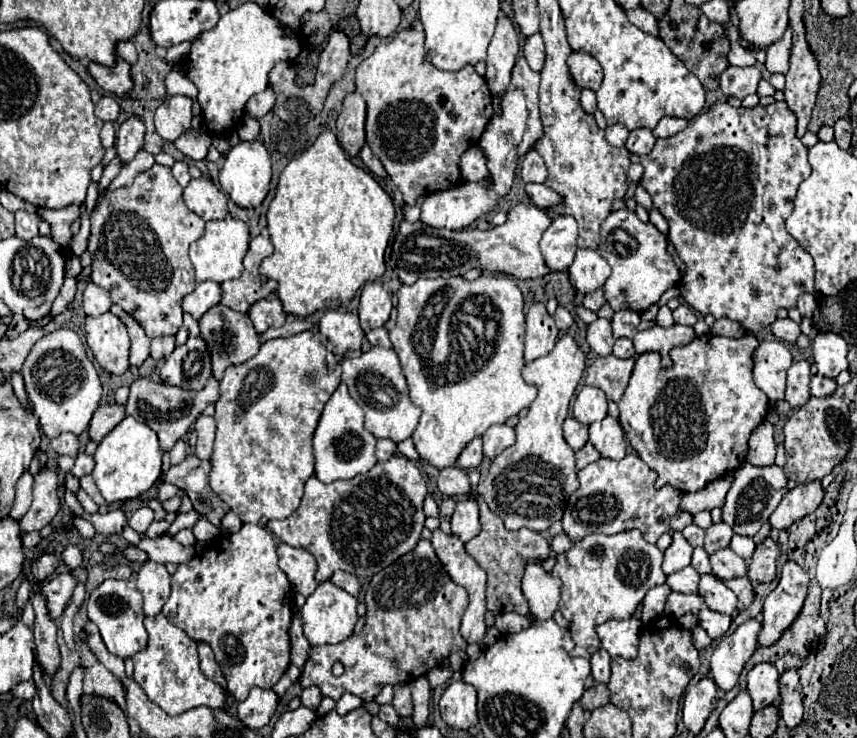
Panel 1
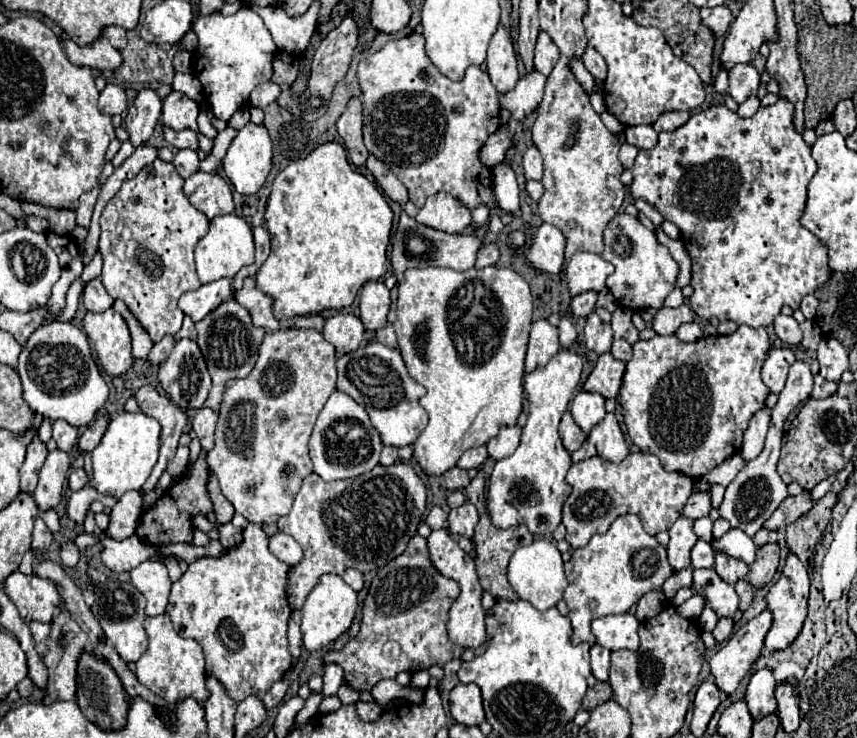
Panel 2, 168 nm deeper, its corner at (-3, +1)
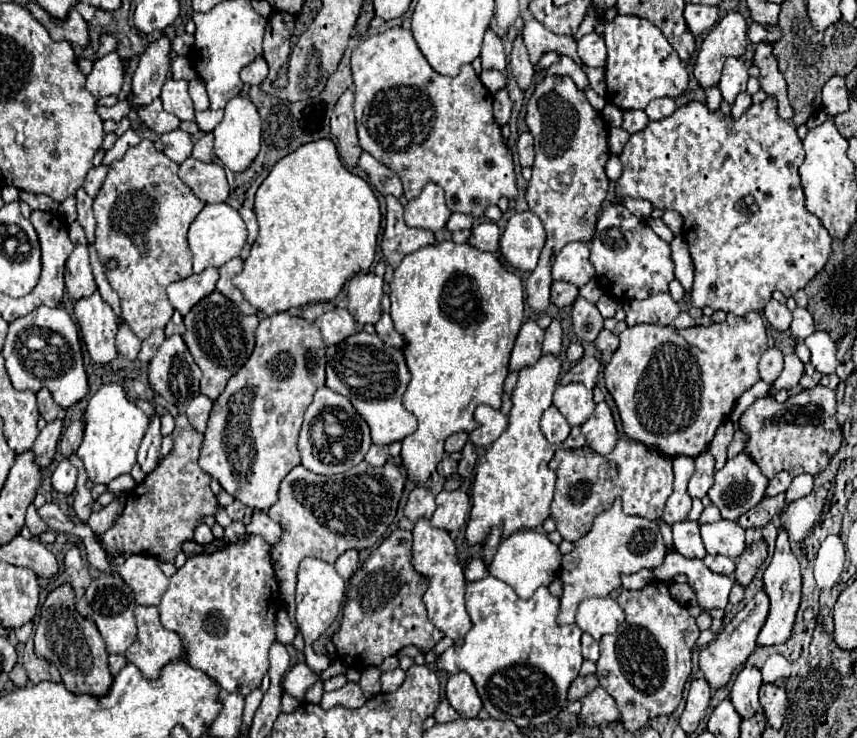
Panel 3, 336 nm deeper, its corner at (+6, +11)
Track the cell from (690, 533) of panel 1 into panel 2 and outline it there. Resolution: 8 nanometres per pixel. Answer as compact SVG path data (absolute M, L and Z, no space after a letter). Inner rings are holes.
M702 517L702 519L696 519L694 521L694 533L702 539L702 541L712 541L712 521L708 517Z

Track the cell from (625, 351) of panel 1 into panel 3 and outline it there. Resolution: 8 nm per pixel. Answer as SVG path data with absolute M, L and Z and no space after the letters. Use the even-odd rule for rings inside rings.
M603 329L603 331L599 333L599 337L595 339L595 347L601 351L601 355L603 355L603 363L607 363L607 361L611 359L613 351L619 347L619 339L617 339L611 331Z

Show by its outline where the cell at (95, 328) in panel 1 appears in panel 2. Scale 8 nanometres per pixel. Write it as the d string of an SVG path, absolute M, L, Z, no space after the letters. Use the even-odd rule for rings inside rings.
M114 309L104 313L86 313L84 331L88 333L90 343L98 353L98 361L102 369L112 375L124 375L132 363L132 339L122 315Z

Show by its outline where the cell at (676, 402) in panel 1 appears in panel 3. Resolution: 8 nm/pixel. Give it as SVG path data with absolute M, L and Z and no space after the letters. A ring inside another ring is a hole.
M749 311L743 317L727 315L725 323L713 323L709 327L673 329L641 323L635 327L627 327L623 333L619 333L619 341L621 343L611 361L605 365L603 375L605 387L617 403L627 437L647 447L659 449L667 457L675 457L681 453L697 457L709 447L715 429L723 421L727 421L737 397L747 387L759 381L757 365L763 351L767 349L767 329L761 313Z

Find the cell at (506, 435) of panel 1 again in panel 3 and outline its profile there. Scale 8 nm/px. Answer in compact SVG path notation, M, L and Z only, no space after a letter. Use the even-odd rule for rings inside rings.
M477 405L473 417L477 429L469 433L469 441L479 447L489 447L507 429L507 417L489 405Z

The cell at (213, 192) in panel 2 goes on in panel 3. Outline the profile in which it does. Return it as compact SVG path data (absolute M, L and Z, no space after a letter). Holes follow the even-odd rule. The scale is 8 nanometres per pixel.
M189 157L181 163L179 179L189 185L203 203L223 203L229 197L225 171L217 163L203 163Z

